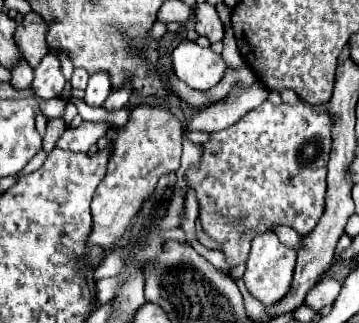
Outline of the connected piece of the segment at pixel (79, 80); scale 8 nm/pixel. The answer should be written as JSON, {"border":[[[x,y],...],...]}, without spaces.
{"border":[[[76,67],[70,79],[70,85],[74,89],[86,89],[86,83],[88,83],[88,71],[84,71],[82,67]]]}

